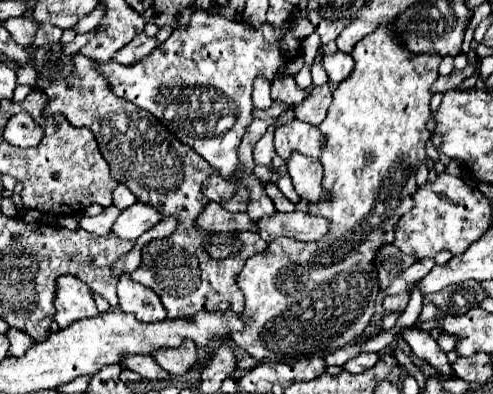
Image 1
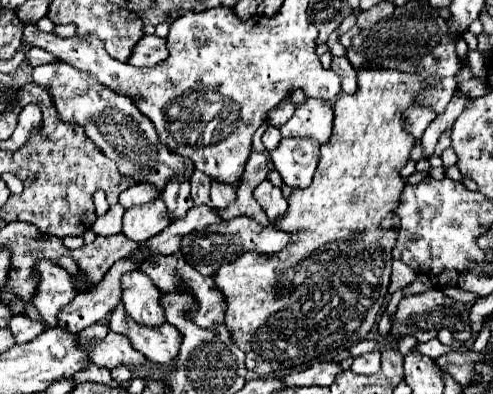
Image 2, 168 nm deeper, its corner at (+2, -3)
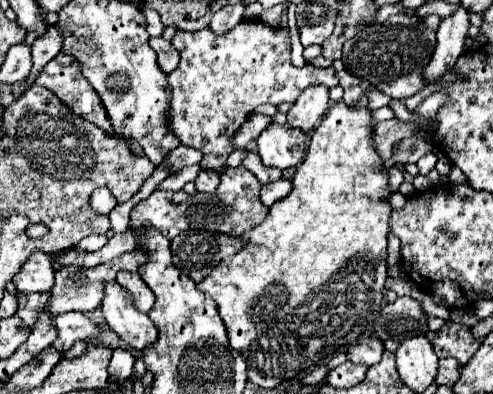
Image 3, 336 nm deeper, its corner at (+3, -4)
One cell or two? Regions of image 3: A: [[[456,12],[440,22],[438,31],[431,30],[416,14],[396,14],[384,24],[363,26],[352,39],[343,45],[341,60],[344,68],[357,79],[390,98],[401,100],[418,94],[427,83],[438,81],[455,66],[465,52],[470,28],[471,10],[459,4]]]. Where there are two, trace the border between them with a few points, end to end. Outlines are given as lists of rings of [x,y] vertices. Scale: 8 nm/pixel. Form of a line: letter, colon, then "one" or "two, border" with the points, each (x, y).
A: two, border (437, 32), (436, 44), (431, 53), (431, 58), (423, 68), (423, 77), (428, 82)

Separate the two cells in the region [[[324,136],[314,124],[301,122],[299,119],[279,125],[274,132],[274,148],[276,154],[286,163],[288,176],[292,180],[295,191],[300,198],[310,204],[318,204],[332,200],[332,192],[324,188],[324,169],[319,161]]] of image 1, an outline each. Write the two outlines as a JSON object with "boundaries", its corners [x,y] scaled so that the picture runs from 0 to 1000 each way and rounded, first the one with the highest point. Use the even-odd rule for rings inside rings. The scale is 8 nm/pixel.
{"boundaries":[[[[606,302],[566,317],[556,335],[560,391],[582,414],[590,396],[613,393],[625,404],[645,406],[657,345],[637,315],[611,310]]],[[[596,393],[580,414],[584,447],[609,503],[629,518],[673,508],[673,487],[657,477],[657,429],[651,409]]]]}

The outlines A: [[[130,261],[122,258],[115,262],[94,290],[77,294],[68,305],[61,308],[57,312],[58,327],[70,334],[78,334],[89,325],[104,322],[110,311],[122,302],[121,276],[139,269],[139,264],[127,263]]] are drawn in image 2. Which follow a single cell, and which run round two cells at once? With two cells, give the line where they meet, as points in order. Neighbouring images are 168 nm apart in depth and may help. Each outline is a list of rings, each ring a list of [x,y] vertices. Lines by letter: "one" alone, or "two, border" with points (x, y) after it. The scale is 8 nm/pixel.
A: one

